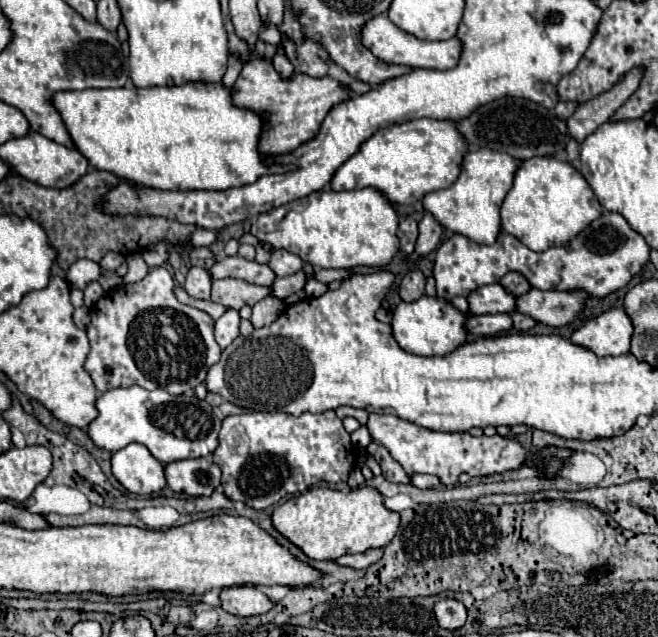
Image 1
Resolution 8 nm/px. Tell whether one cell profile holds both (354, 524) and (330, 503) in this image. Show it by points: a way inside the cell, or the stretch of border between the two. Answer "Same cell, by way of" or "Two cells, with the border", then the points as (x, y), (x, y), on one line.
Same cell, by way of (359, 509)

